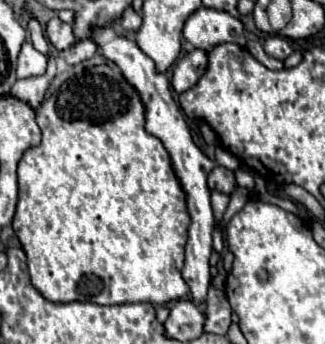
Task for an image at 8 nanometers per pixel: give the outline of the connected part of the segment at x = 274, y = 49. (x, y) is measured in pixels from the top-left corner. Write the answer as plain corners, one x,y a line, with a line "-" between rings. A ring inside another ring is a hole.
278,34
266,38
266,42
264,42
264,50
266,50
268,56
278,58
278,60
284,60
284,58
288,58
288,56
292,54
292,46
288,44
288,40
282,38
282,36
278,36

